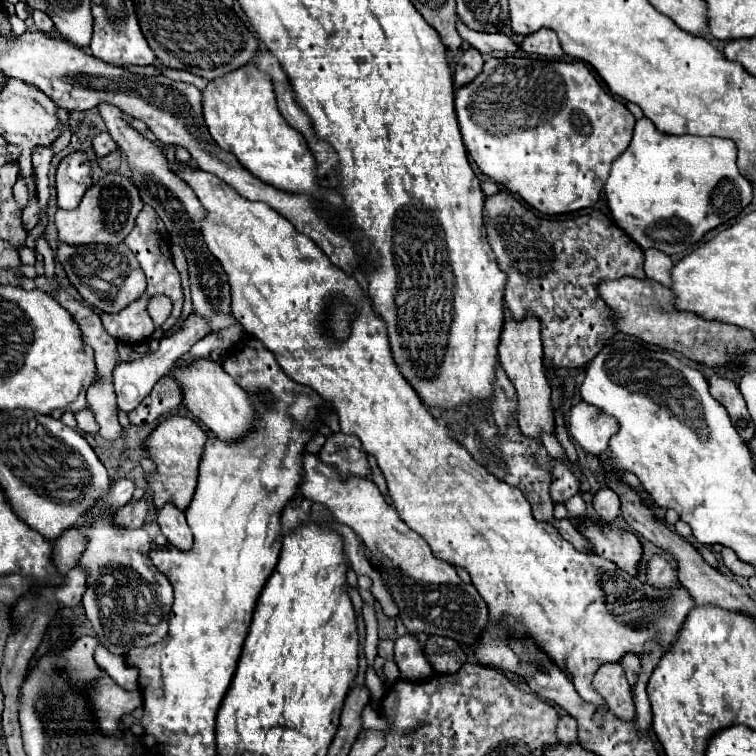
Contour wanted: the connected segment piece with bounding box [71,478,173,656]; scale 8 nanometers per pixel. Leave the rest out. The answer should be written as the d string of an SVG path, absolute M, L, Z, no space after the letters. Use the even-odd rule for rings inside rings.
M131 478L111 480L93 508L71 526L87 536L85 552L77 562L79 568L87 570L87 590L81 600L87 620L93 624L99 642L117 656L125 656L131 648L161 642L167 636L173 604L173 588L167 576L149 560L153 548L151 536L143 528L133 530L115 522L119 508L131 502L133 492L135 482ZM101 506L109 506L109 510L101 510Z

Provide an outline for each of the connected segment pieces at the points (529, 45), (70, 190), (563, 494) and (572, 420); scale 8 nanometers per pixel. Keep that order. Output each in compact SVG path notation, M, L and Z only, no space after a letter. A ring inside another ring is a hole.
M547 28L525 36L521 48L529 54L541 54L541 56L549 56L549 58L561 58L563 56L557 34L553 30L547 30Z
M71 152L65 156L55 174L57 208L73 210L81 202L85 190L91 186L91 168L85 152Z
M555 462L553 468L555 468L553 470L553 484L551 484L553 504L567 502L571 496L575 496L579 492L579 480L561 462Z
M585 402L571 408L567 424L571 438L593 456L607 452L607 442L617 432L617 422L611 416Z

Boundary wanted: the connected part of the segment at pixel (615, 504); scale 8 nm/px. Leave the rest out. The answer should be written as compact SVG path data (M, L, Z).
M603 488L595 494L593 498L593 506L597 510L597 514L601 516L601 522L603 524L615 524L619 522L619 516L621 516L621 504L619 504L619 496L609 490L609 488Z

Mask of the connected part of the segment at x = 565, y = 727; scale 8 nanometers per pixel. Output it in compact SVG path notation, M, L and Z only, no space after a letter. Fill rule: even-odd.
M569 714L561 716L561 720L557 724L557 738L565 746L577 744L577 720L573 720L573 716L569 716Z

